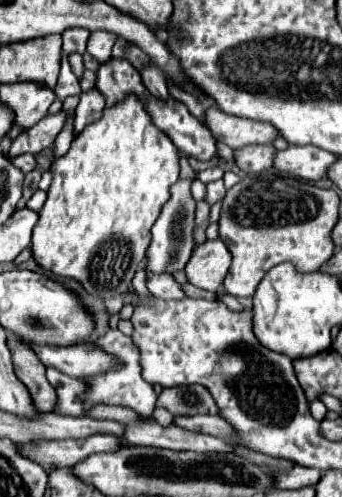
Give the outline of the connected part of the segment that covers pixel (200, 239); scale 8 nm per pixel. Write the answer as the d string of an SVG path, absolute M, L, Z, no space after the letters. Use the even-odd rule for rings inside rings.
M203 201L197 203L197 219L195 219L195 241L197 241L197 245L207 241L205 229L209 227L209 209L211 209L209 203L203 203Z

